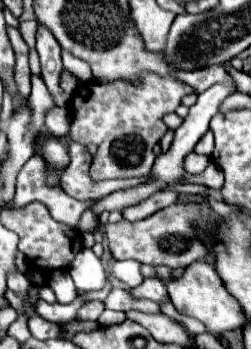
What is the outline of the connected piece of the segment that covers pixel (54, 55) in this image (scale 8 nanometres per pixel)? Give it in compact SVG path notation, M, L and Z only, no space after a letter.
M39 22L39 28L37 28L37 52L39 52L39 58L41 58L41 76L45 78L45 84L55 98L55 104L57 106L67 106L71 96L65 94L59 88L59 74L63 70L61 46L57 44L57 40L49 32L49 28L41 22Z

